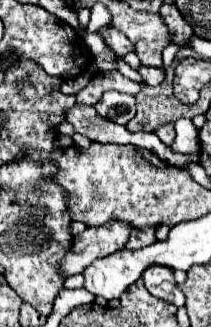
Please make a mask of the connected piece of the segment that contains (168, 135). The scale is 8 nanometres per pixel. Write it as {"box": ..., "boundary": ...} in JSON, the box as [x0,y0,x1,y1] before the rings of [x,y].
{"box":[156,124,176,146],"boundary":[[[164,124],[164,126],[160,126],[160,128],[156,130],[156,136],[158,136],[158,138],[168,146],[174,142],[175,135],[176,132],[172,124]]]}

